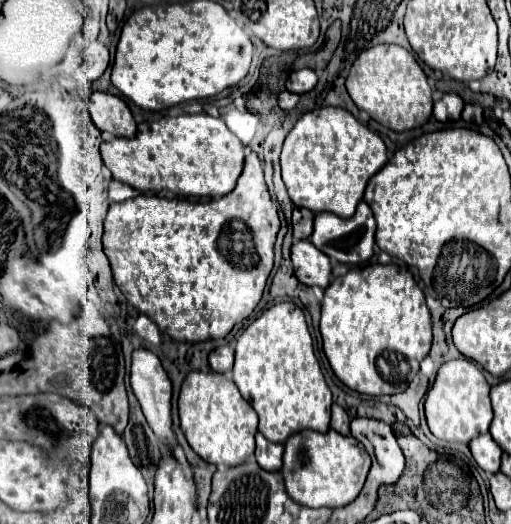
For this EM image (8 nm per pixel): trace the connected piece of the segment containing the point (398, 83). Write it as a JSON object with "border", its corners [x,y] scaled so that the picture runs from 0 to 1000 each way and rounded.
{"border":[[[740,84],[701,107],[677,149],[685,187],[748,240],[775,252],[826,240],[845,221],[845,168],[814,111],[779,84]]]}

